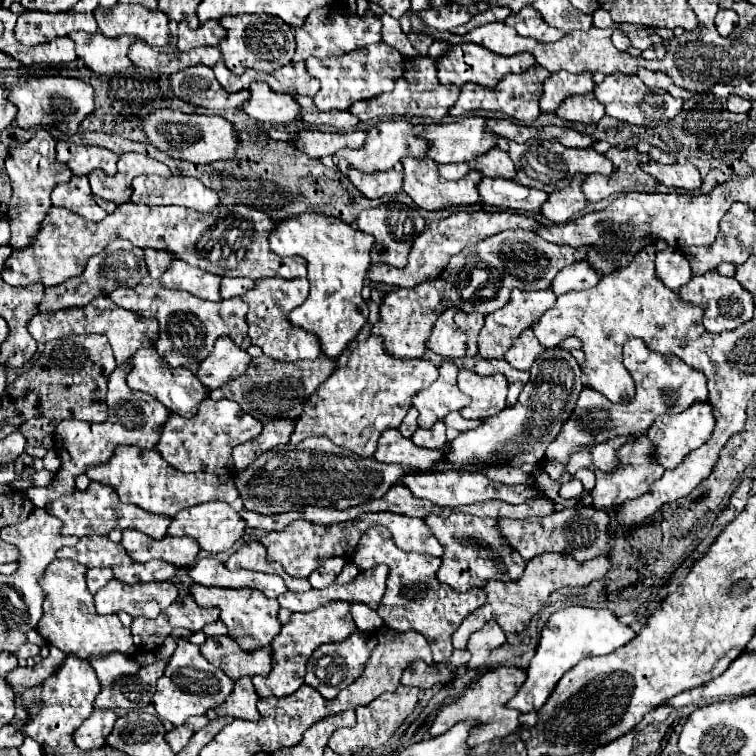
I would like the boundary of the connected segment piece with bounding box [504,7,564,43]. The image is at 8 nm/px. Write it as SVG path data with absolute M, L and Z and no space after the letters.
M524 7L520 13L510 15L504 23L514 27L518 31L518 35L532 37L540 43L552 43L552 41L558 41L564 37L564 33L560 29L546 25L546 21L540 17L540 13L534 7Z

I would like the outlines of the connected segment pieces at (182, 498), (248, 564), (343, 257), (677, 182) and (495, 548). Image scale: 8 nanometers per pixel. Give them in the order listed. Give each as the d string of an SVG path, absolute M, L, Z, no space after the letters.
M120 445L116 447L108 463L90 467L86 475L90 481L112 487L122 503L132 503L148 513L164 515L164 517L174 517L180 509L188 509L192 505L200 505L206 501L232 503L238 497L230 475L218 477L218 475L208 475L208 473L198 473L198 475L180 473L178 469L172 469L164 461L164 457L156 453L156 449L138 449L138 447Z
M258 541L248 543L242 549L238 549L236 553L232 553L230 559L226 561L226 567L230 571L242 568L250 569L250 571L262 571L262 573L274 573L274 575L280 575L286 581L290 591L299 590L299 580L286 575L286 571L278 563L268 561L266 549Z
M304 213L300 217L286 219L270 233L270 247L274 253L300 255L308 261L308 299L288 313L290 325L304 329L318 337L322 353L328 359L338 359L360 333L368 319L368 307L360 291L370 269L370 251L374 237L352 229L336 217L322 217L318 213Z
M648 161L642 165L642 171L656 177L658 183L662 183L666 187L676 187L682 191L696 191L702 185L702 177L692 163L662 165L656 161Z
M452 513L450 517L430 515L426 519L428 527L444 547L442 567L438 571L438 581L450 585L458 593L466 593L468 589L482 589L488 581L518 581L524 573L526 561L522 555L500 535L496 529L496 519L492 517L474 517L466 513Z

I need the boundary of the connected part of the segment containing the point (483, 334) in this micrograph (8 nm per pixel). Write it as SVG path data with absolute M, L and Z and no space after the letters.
M550 289L546 291L512 291L512 297L508 301L508 305L504 305L504 309L494 311L490 315L486 315L486 323L480 331L478 337L478 355L482 359L504 359L506 351L512 347L512 343L516 341L516 337L524 331L530 329L548 309L552 309L552 305L556 303L556 297Z

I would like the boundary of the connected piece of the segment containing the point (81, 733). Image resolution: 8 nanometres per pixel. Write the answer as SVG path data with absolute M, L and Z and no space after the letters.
M94 711L78 729L74 735L76 747L88 751L88 749L98 749L106 745L106 737L112 731L116 721L114 711Z

